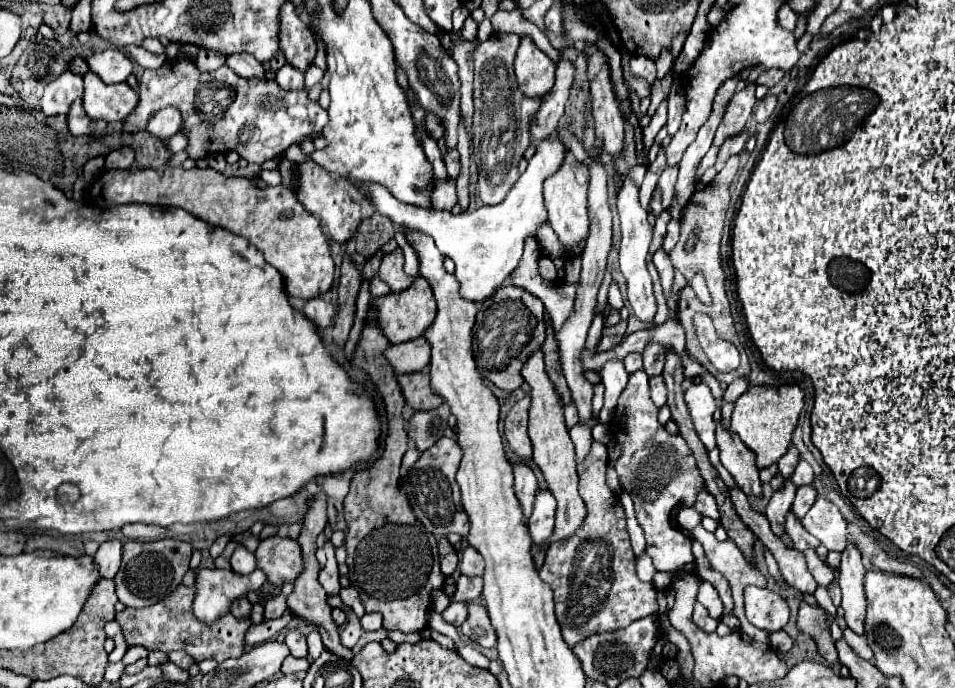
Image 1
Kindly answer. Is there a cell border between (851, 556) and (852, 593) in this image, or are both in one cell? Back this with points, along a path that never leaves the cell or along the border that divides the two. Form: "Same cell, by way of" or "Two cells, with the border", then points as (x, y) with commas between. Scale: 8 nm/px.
Same cell, by way of (858, 575)

